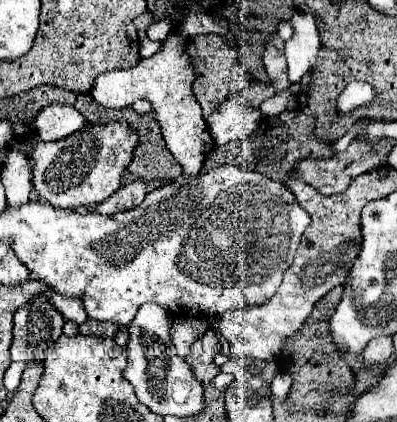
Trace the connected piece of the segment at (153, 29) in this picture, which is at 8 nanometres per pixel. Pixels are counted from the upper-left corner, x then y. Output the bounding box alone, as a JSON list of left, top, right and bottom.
[148,18,172,42]

